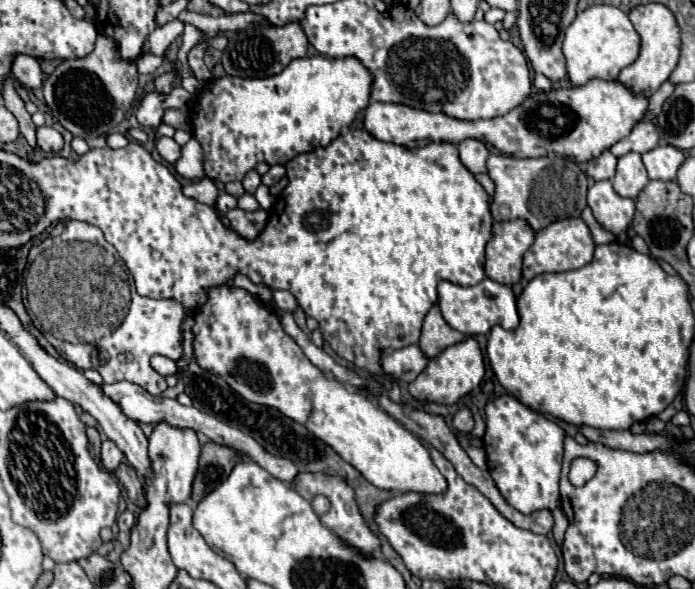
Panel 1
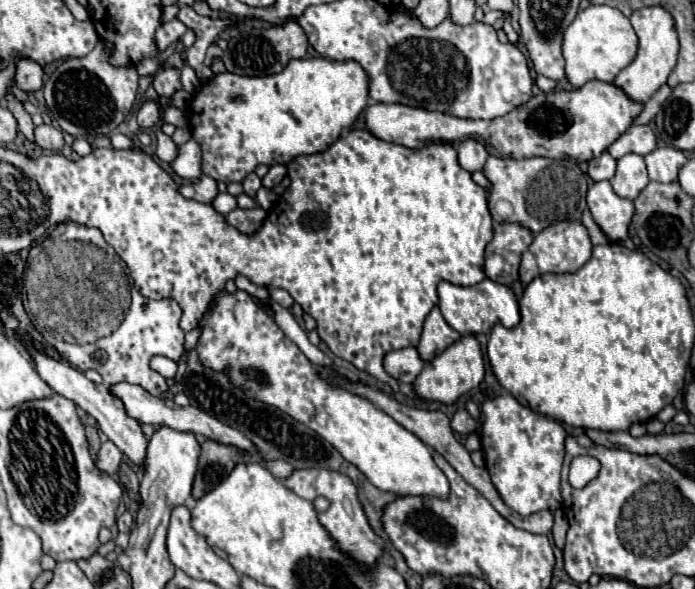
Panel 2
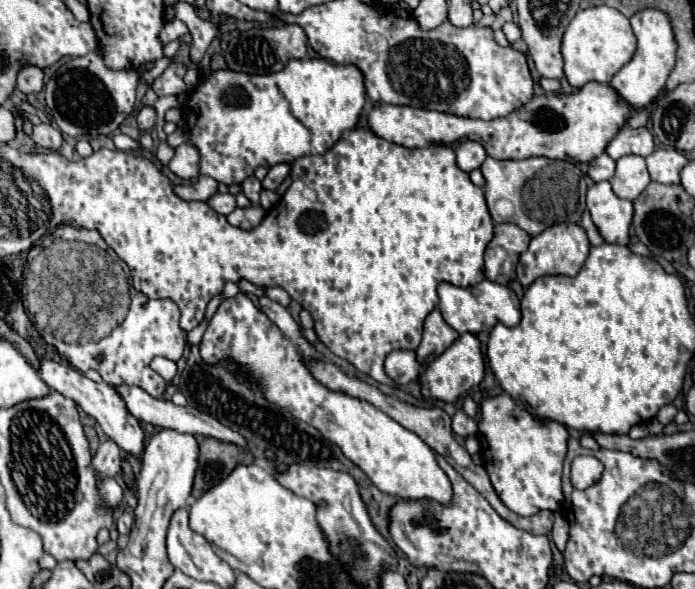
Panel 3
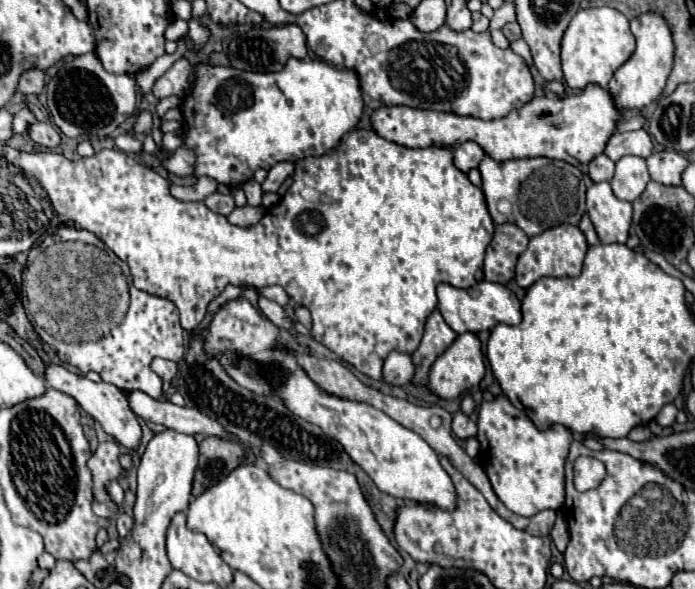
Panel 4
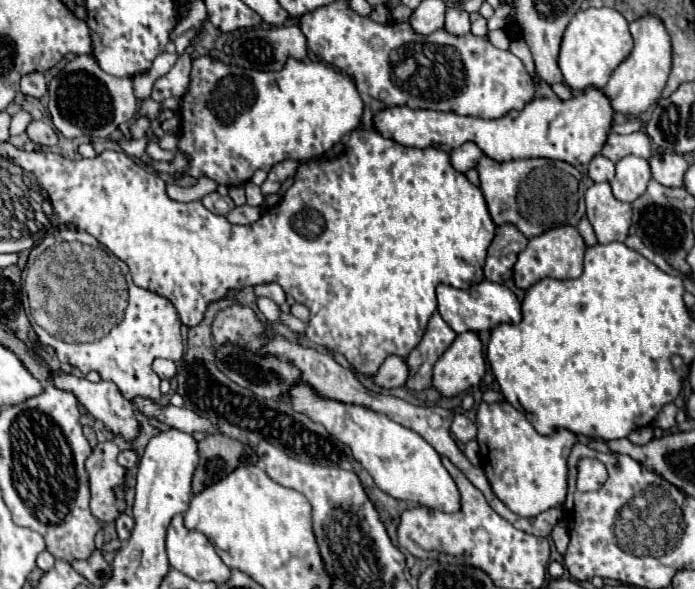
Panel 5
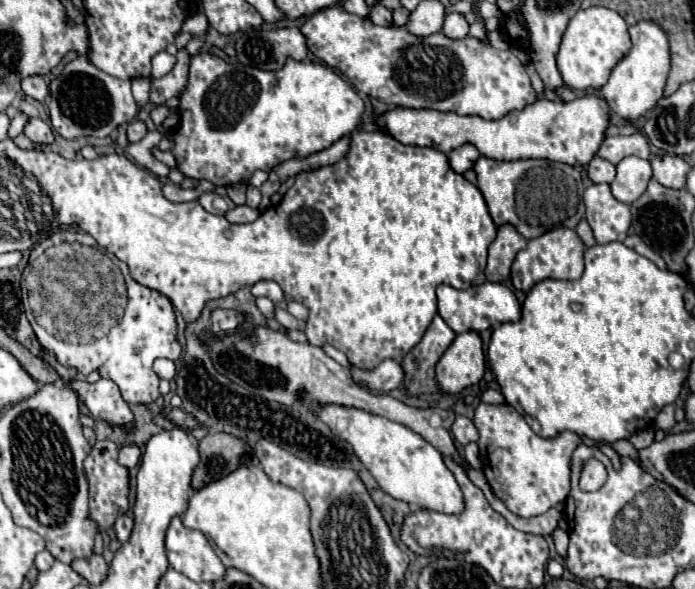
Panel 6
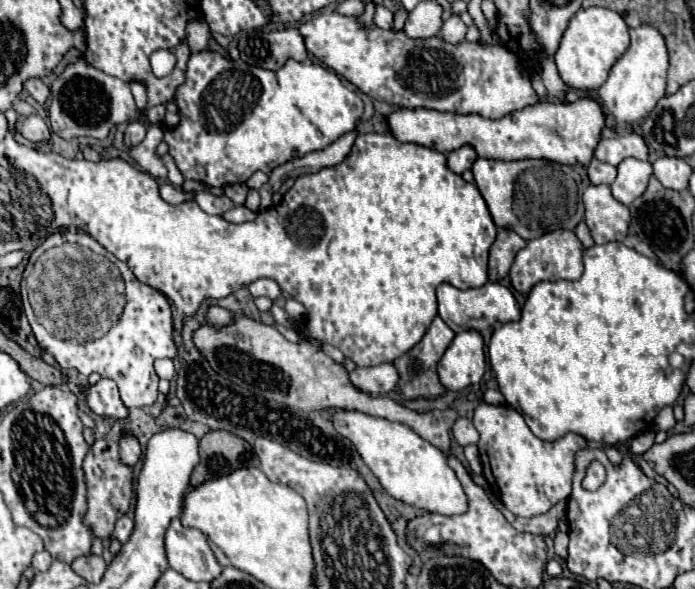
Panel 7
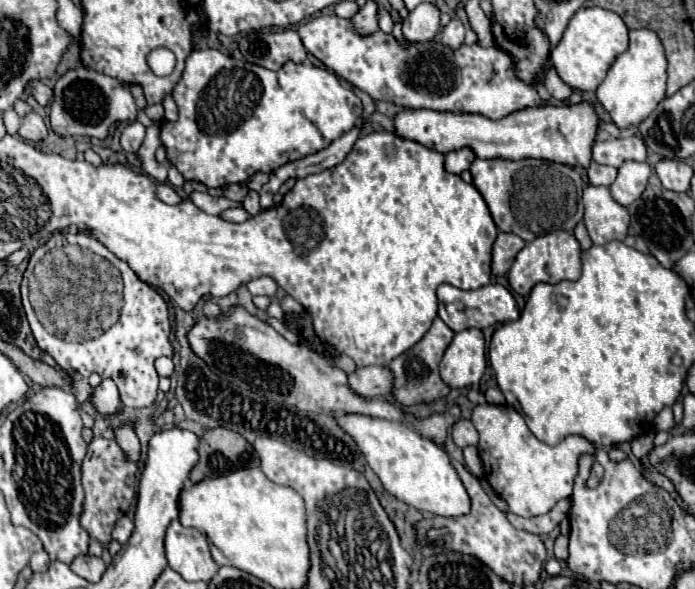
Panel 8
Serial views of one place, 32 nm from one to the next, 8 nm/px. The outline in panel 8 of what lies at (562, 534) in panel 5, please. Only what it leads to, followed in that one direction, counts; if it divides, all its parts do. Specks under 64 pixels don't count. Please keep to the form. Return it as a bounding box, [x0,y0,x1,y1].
[554,536,568,560]

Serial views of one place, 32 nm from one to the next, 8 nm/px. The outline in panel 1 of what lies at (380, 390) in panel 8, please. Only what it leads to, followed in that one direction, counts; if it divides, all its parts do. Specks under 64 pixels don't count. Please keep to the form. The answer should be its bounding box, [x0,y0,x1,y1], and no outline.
[386,344,428,382]

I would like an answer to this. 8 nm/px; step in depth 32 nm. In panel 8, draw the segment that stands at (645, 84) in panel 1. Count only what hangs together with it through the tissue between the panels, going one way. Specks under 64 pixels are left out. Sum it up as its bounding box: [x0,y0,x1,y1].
[598,28,666,128]

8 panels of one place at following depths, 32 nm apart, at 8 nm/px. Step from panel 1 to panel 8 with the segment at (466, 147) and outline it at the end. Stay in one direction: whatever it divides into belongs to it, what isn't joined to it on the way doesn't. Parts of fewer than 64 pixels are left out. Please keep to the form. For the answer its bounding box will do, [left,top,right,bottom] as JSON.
[446,148,476,174]

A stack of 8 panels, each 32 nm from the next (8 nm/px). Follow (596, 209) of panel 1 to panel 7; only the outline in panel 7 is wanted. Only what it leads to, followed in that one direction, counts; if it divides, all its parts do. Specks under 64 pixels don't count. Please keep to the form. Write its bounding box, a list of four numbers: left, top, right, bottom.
[584,184,630,244]

